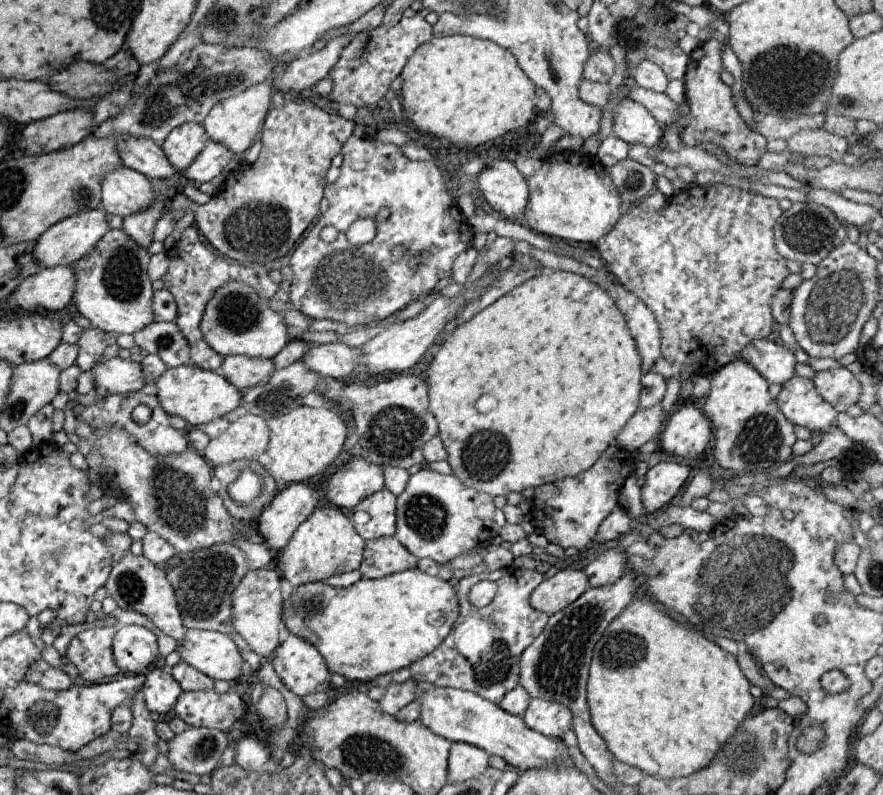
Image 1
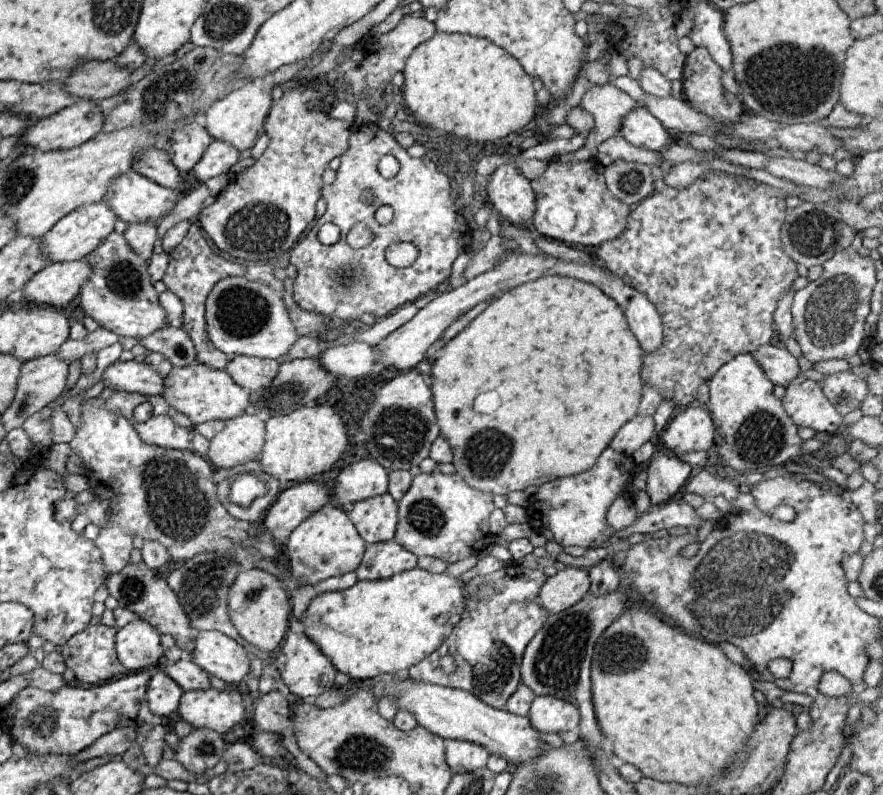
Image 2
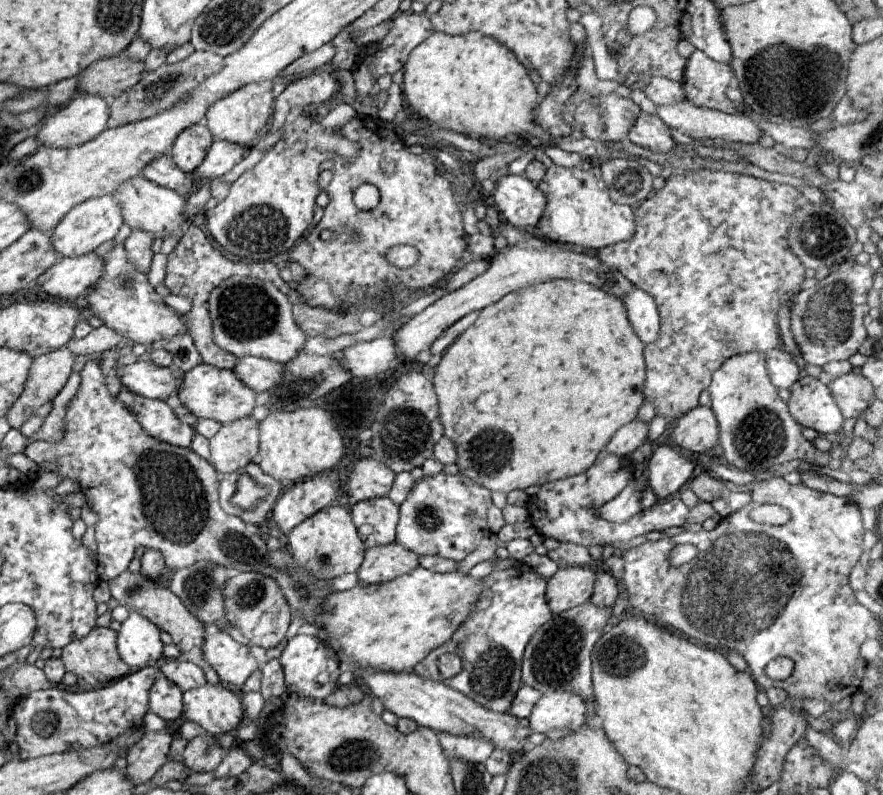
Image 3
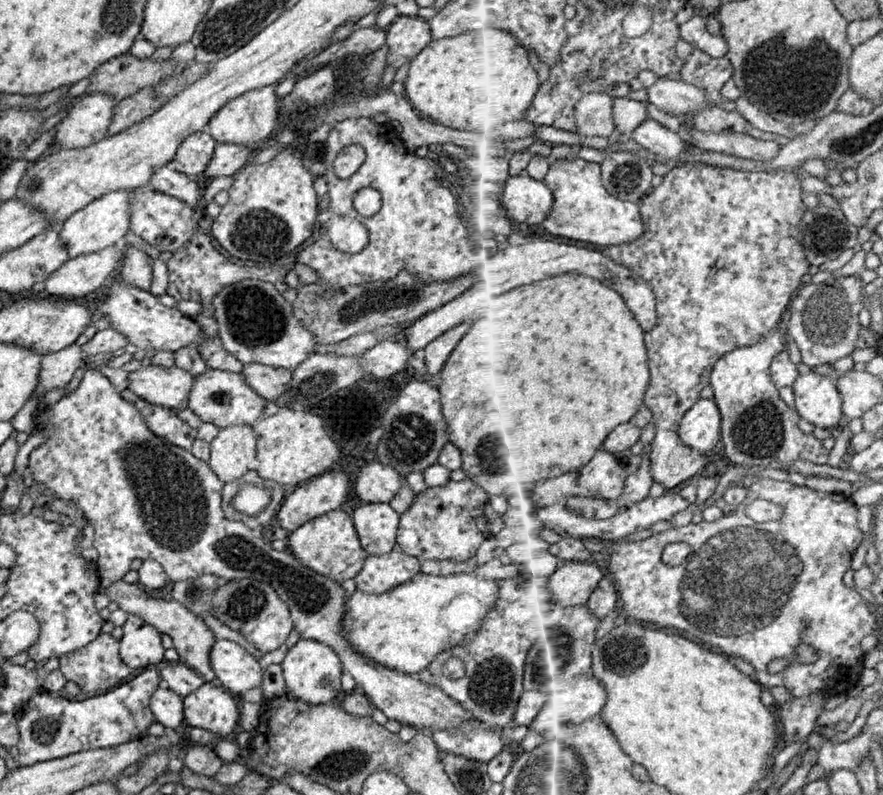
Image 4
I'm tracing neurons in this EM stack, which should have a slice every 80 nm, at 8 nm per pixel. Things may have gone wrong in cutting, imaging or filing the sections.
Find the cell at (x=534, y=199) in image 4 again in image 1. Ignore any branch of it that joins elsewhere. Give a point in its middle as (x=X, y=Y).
(x=507, y=192)

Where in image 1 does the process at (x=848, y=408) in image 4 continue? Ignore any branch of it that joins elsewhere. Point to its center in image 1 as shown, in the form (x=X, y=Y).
(x=840, y=388)

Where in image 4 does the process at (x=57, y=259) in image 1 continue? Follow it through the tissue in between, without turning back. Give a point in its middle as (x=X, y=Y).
(x=106, y=220)

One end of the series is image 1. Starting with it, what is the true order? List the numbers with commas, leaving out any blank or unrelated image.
1, 2, 3, 4

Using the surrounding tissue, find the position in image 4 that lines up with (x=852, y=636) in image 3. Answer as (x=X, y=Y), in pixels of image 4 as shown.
(x=852, y=632)

